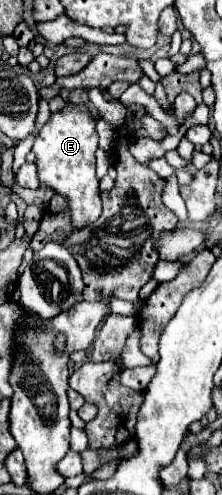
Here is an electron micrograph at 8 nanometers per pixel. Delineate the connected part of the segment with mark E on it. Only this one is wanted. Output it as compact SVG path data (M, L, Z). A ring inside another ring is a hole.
M66 105L62 111L52 113L50 121L42 127L40 135L34 141L32 151L36 153L38 179L44 187L66 197L72 227L84 229L92 225L102 213L98 177L96 177L96 157L98 135L94 129L94 119L84 105Z

